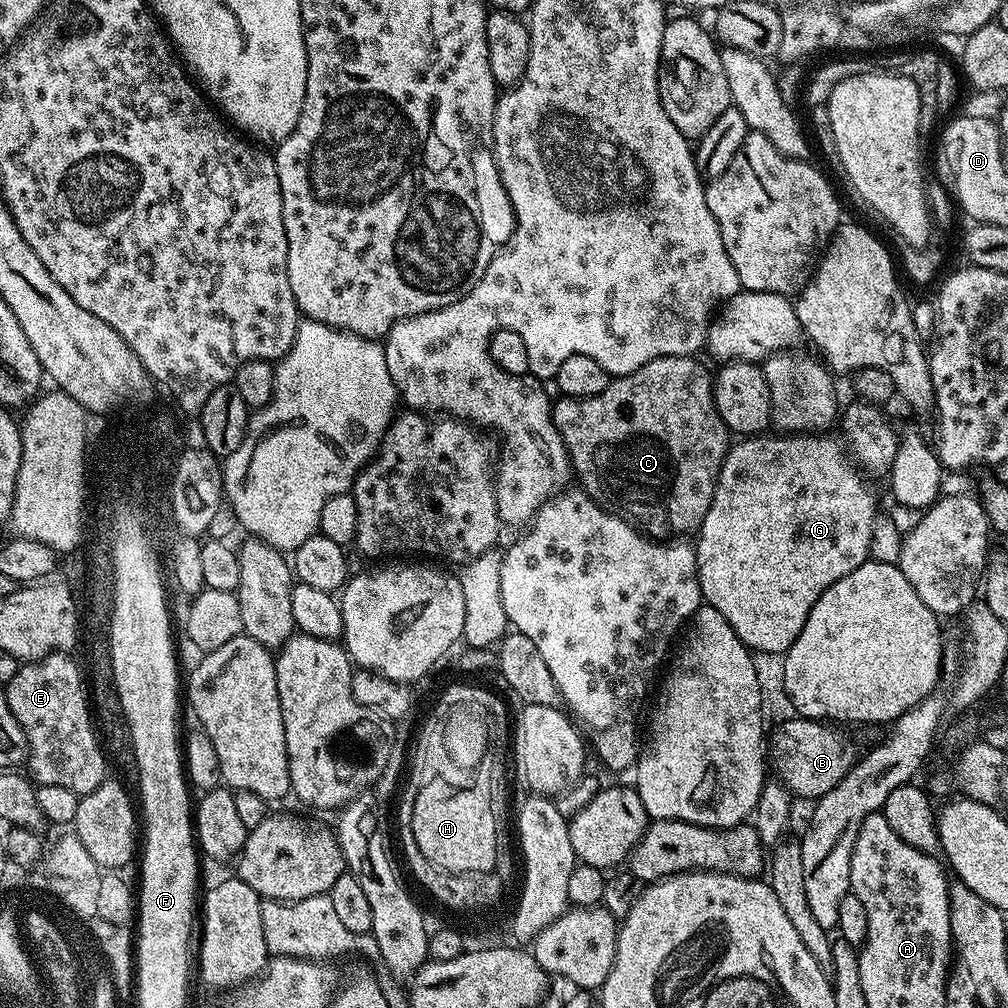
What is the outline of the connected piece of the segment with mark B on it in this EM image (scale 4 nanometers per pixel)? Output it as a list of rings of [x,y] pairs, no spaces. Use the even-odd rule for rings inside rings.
[[[791,718],[784,720],[770,736],[770,764],[776,767],[779,783],[793,797],[816,802],[842,782],[858,759],[856,744],[848,736],[835,732],[831,723],[823,720]]]

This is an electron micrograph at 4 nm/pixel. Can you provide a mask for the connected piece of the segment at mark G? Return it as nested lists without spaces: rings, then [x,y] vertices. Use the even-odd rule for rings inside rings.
[[[752,434],[729,447],[724,455],[720,473],[716,479],[714,498],[710,502],[710,510],[706,510],[706,518],[700,523],[698,535],[694,540],[696,550],[696,565],[698,566],[698,582],[703,603],[714,606],[726,622],[742,638],[742,642],[753,653],[780,652],[787,653],[788,647],[802,634],[802,626],[806,626],[806,618],[810,618],[810,610],[814,602],[834,582],[838,582],[846,574],[850,574],[858,566],[862,566],[870,559],[870,534],[874,530],[874,522],[878,515],[876,500],[868,489],[868,484],[863,480],[861,469],[857,467],[851,456],[848,455],[845,445],[832,434]]]

